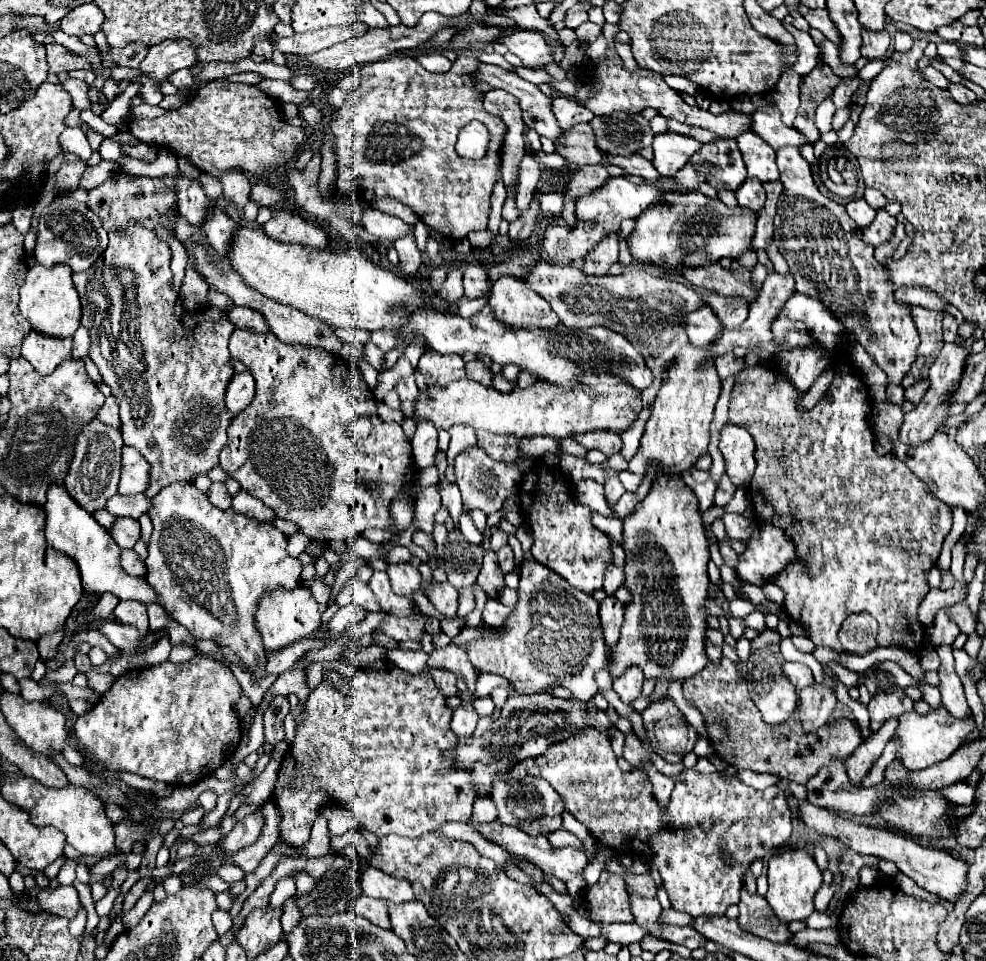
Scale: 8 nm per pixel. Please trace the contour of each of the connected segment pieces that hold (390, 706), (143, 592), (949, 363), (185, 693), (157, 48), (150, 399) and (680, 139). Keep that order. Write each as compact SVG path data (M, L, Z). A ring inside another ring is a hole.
M380 659L374 661L372 665L364 667L364 669L356 669L356 677L350 681L356 687L356 697L346 699L342 697L342 693L338 693L328 681L322 681L308 697L308 707L304 713L304 725L296 727L296 741L294 745L288 749L288 753L284 755L284 761L280 765L278 771L278 781L274 787L274 801L280 809L280 839L284 839L288 845L292 847L300 847L308 841L310 837L310 829L314 819L320 815L318 811L326 805L334 805L334 803L348 803L348 807L354 811L358 823L362 825L362 829L382 837L388 833L396 833L396 835L406 835L406 837L420 837L426 831L436 831L442 823L446 821L468 821L470 813L472 813L472 805L474 805L474 793L472 787L468 783L470 779L470 771L454 771L448 769L448 761L446 755L456 747L458 737L450 731L450 713L452 709L446 705L446 697L442 695L442 691L434 685L430 675L412 675L408 671L402 671L398 667L390 667L390 659Z
M56 485L50 487L44 511L46 511L46 539L48 539L48 545L52 545L54 549L66 553L68 557L72 557L78 563L84 593L88 593L94 599L102 597L104 593L112 593L120 601L138 601L146 607L152 605L152 603L158 603L156 591L144 579L130 577L128 573L124 573L124 569L120 565L118 545L114 545L112 537L106 533L104 527L100 527L92 519L90 513L86 513L82 507L76 505L76 501L66 493L64 487L56 487Z
M944 343L936 363L930 367L930 389L926 393L926 397L910 411L904 415L904 423L898 431L900 435L900 441L906 443L906 445L920 445L920 443L926 443L930 441L930 437L934 437L934 433L938 431L938 421L942 417L946 417L946 413L950 411L950 405L948 405L948 399L950 399L950 393L958 387L958 381L962 377L962 369L964 369L964 361L968 357L968 351L964 347L956 347L952 343Z
M198 653L192 661L188 663L182 663L182 665L176 665L176 663L162 663L162 665L154 665L154 667L148 667L148 669L132 669L128 673L124 673L122 677L118 677L114 681L114 685L110 687L108 693L104 693L100 697L100 701L90 709L90 713L84 713L82 717L76 719L76 725L74 725L74 733L78 737L78 741L86 747L88 753L92 753L100 763L104 763L110 771L132 771L136 775L142 775L146 779L154 779L154 781L162 781L162 783L168 783L168 785L190 785L190 783L196 783L208 775L212 775L226 759L230 759L234 755L234 751L238 749L238 743L240 743L240 737L242 737L242 729L240 729L240 719L234 711L234 703L238 701L242 689L240 689L240 683L236 681L234 673L230 671L230 667Z
M166 39L150 47L146 59L138 65L140 75L136 79L130 79L130 83L140 85L138 97L142 97L144 103L158 105L164 99L160 85L166 83L174 71L192 67L194 63L196 63L196 53L190 41Z
M130 221L130 225L122 231L110 233L110 243L106 247L106 251L96 259L96 263L82 273L74 273L74 285L78 289L80 301L82 301L82 325L90 331L90 339L92 339L92 349L90 349L90 359L96 363L100 375L104 377L104 383L112 389L118 405L120 405L120 419L122 419L122 437L124 437L124 445L130 445L134 449L138 449L144 459L150 463L150 485L146 487L144 495L146 497L154 497L162 487L168 487L174 481L188 481L192 483L198 475L208 473L212 467L218 465L218 453L226 443L226 429L232 421L230 413L226 413L224 409L224 391L226 391L226 383L230 381L230 377L234 375L232 369L232 357L228 351L228 339L234 331L234 325L230 323L230 319L226 317L226 311L220 309L212 309L206 307L202 311L190 313L184 309L182 301L178 295L172 293L170 289L170 279L172 279L172 271L170 271L170 247L160 241L152 231L136 225L134 221Z
M662 133L654 137L654 167L662 177L672 177L678 169L682 169L688 163L688 157L692 157L694 153L698 153L702 149L702 143L686 137L686 135L678 135L678 133Z

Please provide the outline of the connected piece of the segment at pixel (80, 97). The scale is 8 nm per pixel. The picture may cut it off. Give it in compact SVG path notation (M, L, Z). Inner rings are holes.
M69 77L65 81L60 82L60 85L68 91L74 108L80 110L91 109L91 102L88 99L89 86L85 82Z

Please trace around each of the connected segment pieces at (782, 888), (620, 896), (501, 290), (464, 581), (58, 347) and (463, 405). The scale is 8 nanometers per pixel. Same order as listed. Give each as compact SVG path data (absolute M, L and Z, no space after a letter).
M786 851L786 853L774 855L768 861L766 875L768 875L766 899L780 921L784 923L804 921L814 913L814 895L822 887L822 871L806 851Z
M602 871L598 883L586 889L582 905L588 911L588 919L594 923L632 923L634 919L630 917L626 897L624 877Z
M514 277L492 283L490 305L500 321L508 325L558 325L558 315L528 285Z
M458 529L448 531L444 541L444 569L448 583L456 589L472 587L482 567L484 551L480 545L468 543Z
M30 331L22 345L22 357L42 373L50 375L62 361L72 359L72 339L48 339Z
M602 373L582 375L578 381L582 387L572 391L548 385L548 381L536 381L526 389L516 387L512 393L500 393L470 379L450 381L446 387L428 385L426 391L418 391L414 417L418 421L432 421L436 429L448 429L456 423L462 423L476 431L484 429L512 435L550 435L558 439L596 429L624 433L638 419L638 413L642 411L640 391L628 385L624 379Z

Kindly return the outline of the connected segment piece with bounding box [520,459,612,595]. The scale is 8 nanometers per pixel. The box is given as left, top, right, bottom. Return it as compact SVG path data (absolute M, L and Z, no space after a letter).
M536 459L522 473L520 505L534 537L534 559L550 567L572 587L584 591L586 595L592 595L594 591L602 589L606 567L612 563L610 539L592 525L590 509L574 501L570 481L562 477L560 471L548 467L542 461L538 463Z

